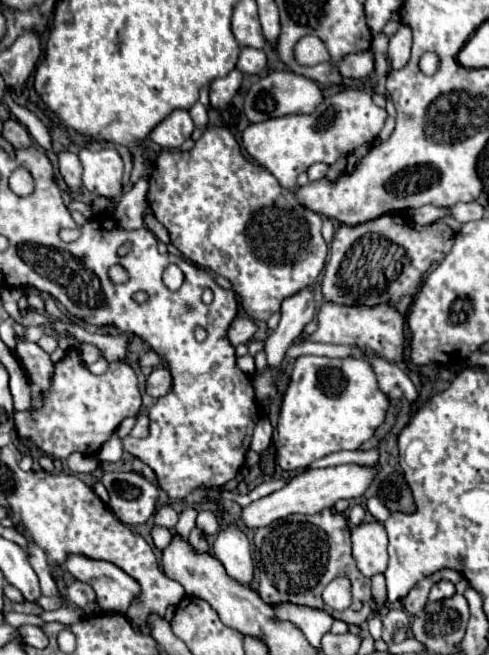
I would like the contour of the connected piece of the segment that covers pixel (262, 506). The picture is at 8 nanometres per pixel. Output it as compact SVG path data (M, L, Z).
M345 464L345 466L335 466L335 468L323 468L323 470L305 470L297 476L293 476L281 490L259 498L251 502L249 506L243 508L243 522L249 528L259 528L267 526L279 518L285 518L289 514L317 514L325 508L333 508L333 504L341 498L351 500L359 498L371 484L373 476L377 474L377 468L367 468L367 466L355 466L355 464Z

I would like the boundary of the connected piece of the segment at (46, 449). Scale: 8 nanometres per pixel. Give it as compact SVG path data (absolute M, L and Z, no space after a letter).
M71 348L59 362L55 362L49 390L43 396L43 406L15 412L15 432L17 436L31 440L41 454L53 458L67 460L73 452L95 456L103 442L107 442L117 430L117 426L127 416L137 416L139 410L141 392L131 366L123 362L111 362L107 372L95 376L89 372L81 354Z

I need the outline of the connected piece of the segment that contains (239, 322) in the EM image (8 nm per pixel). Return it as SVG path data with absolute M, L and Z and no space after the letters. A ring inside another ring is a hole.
M235 318L227 330L227 338L231 346L247 344L253 338L255 330L257 330L257 324L251 318Z

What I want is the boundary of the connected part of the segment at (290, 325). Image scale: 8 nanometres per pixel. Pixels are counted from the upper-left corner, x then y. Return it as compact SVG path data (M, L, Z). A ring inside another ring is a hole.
M309 286L281 302L279 326L265 340L265 354L267 354L269 366L275 368L281 364L287 348L303 334L305 324L313 320L313 314L315 314L313 294L315 294L313 286Z

